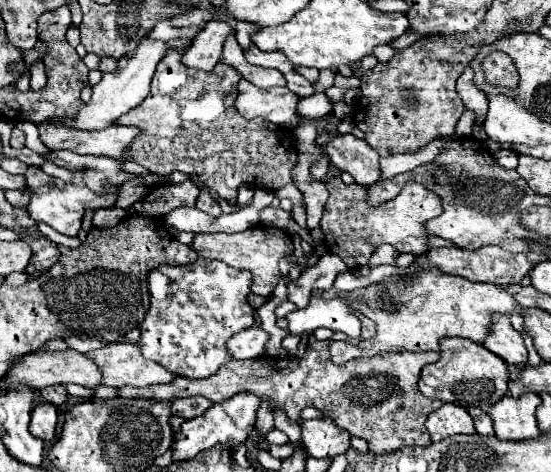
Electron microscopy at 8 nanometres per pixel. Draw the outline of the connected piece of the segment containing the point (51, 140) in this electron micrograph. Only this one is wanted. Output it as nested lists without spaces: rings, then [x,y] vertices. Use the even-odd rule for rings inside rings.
[[[41,122],[37,124],[39,138],[49,150],[71,150],[77,154],[97,154],[111,156],[115,160],[123,160],[125,148],[139,134],[135,126],[119,126],[113,124],[105,130],[69,130],[67,126],[57,126],[57,122]]]

